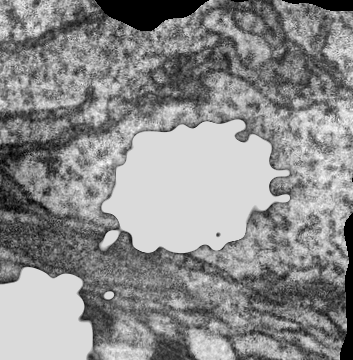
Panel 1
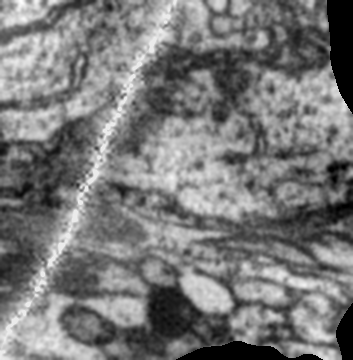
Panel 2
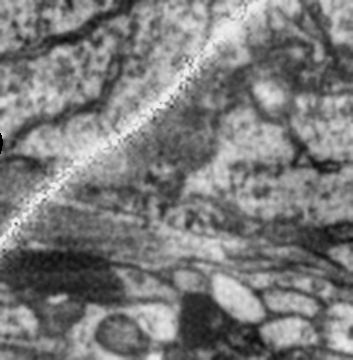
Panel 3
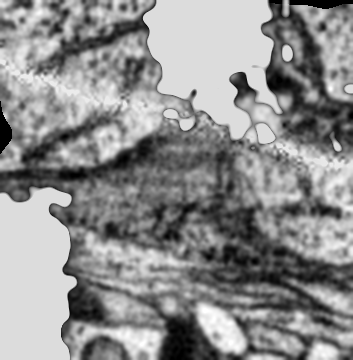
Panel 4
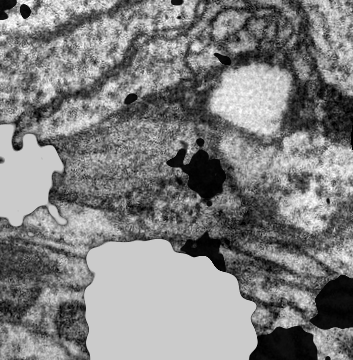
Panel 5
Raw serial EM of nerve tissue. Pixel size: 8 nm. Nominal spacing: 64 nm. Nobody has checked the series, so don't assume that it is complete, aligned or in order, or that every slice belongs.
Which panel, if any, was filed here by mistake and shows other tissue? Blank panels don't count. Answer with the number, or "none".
none

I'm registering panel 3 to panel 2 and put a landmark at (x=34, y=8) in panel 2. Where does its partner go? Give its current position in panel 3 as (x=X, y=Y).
(x=63, y=19)

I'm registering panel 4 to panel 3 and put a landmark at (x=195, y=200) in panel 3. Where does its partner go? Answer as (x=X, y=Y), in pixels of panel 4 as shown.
(x=193, y=234)

